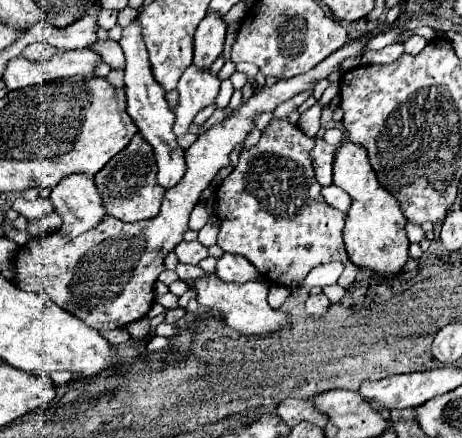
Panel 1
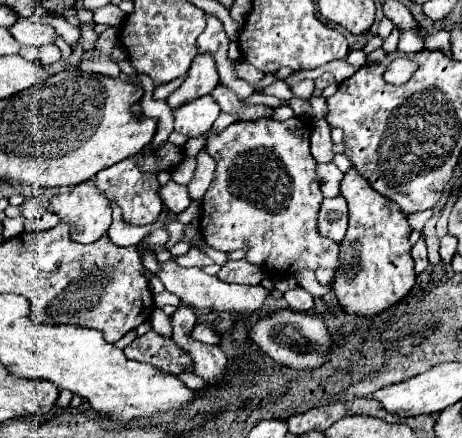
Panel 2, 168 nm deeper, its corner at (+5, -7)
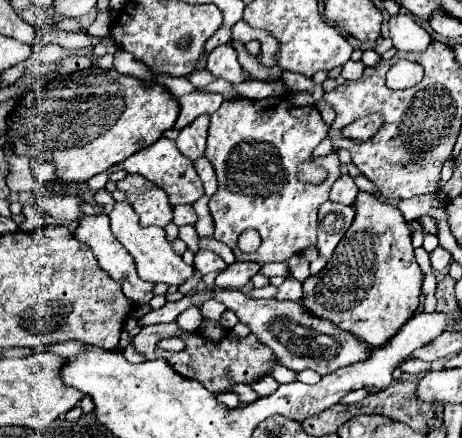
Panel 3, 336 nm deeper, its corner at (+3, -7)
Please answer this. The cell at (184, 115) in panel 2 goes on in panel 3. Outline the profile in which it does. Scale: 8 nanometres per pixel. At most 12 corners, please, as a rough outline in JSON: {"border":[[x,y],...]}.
{"border":[[199,116],[177,138],[191,162],[205,154],[209,116]]}

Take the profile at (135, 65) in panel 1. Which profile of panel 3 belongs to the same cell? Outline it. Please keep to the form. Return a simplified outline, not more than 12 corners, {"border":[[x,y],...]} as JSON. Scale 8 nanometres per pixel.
{"border":[[175,206],[175,226],[195,226],[193,206]]}

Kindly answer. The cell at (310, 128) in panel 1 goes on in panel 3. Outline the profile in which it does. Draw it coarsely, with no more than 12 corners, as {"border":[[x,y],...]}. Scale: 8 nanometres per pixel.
{"border":[[351,176],[331,188],[331,202],[353,206],[359,194]]}

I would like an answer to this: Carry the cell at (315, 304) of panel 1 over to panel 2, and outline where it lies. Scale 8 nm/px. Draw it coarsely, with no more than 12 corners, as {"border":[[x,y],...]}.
{"border":[[303,288],[289,290],[285,300],[297,312],[313,308],[313,296]]}

